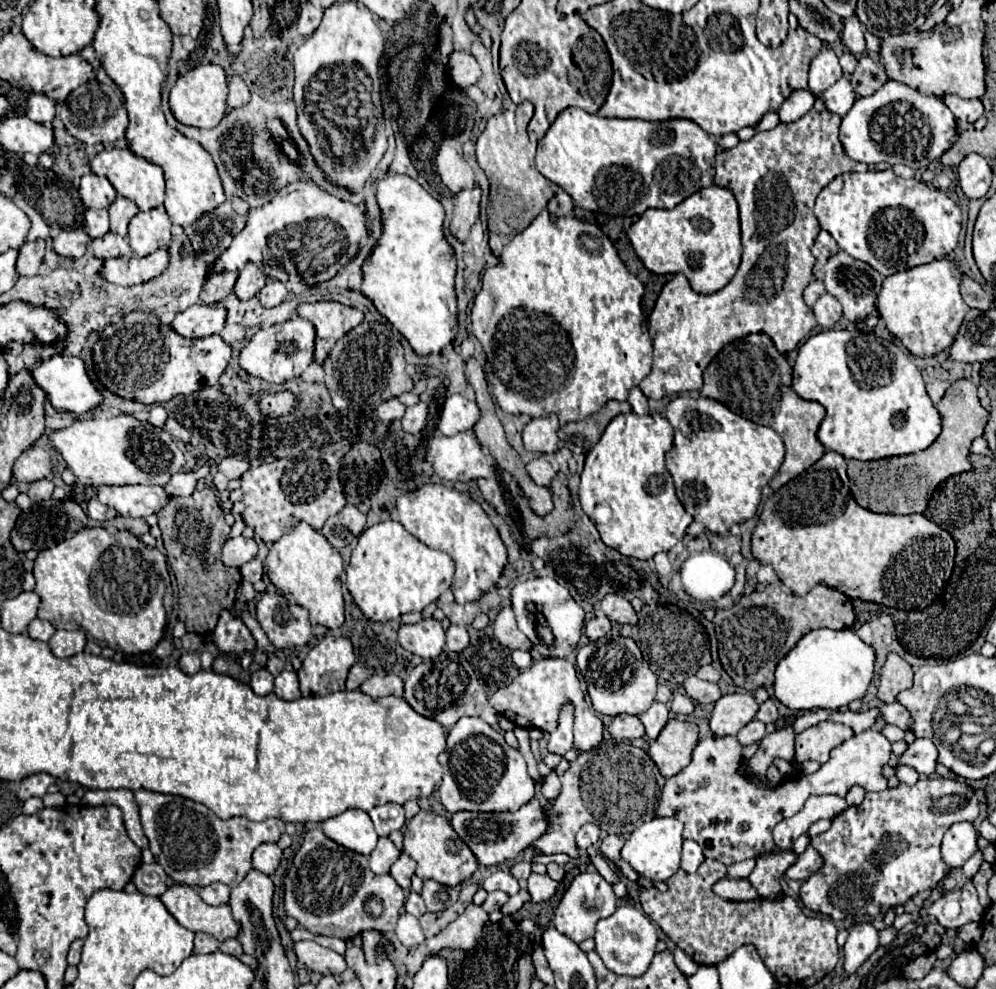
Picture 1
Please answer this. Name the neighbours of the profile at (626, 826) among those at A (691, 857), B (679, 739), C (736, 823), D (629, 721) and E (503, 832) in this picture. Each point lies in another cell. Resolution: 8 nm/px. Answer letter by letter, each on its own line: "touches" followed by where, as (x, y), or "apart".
A: apart
B: touches (655, 764)
C: touches (658, 801)
D: touches (621, 741)
E: touches (546, 826)

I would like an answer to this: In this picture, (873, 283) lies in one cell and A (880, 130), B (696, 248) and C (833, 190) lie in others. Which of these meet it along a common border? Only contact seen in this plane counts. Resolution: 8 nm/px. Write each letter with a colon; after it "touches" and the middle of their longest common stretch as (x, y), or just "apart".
A: apart
B: apart
C: touches (863, 262)

